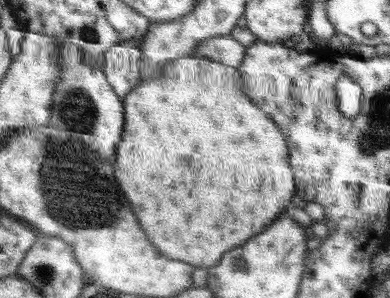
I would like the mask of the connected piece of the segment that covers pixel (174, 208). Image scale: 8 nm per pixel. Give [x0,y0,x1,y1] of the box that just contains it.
[116,54,296,268]

